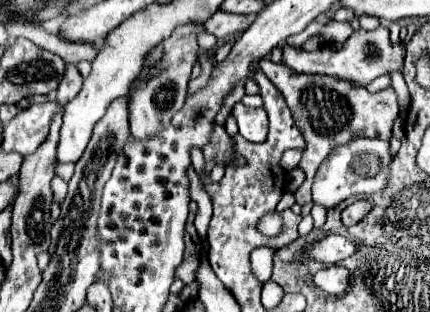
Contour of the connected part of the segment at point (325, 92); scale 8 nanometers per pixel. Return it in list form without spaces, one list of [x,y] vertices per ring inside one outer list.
[[[261,60],[259,70],[277,86],[277,90],[283,94],[287,106],[293,112],[293,120],[297,128],[301,130],[307,146],[303,150],[301,168],[305,170],[305,182],[295,192],[297,204],[311,202],[311,186],[313,176],[319,168],[319,164],[341,144],[349,142],[351,138],[365,136],[365,138],[391,138],[391,128],[395,118],[399,116],[399,104],[393,88],[381,90],[377,94],[371,94],[365,90],[365,86],[349,84],[347,80],[337,80],[335,76],[309,76],[299,74],[287,68],[287,64],[275,64],[271,60]]]

